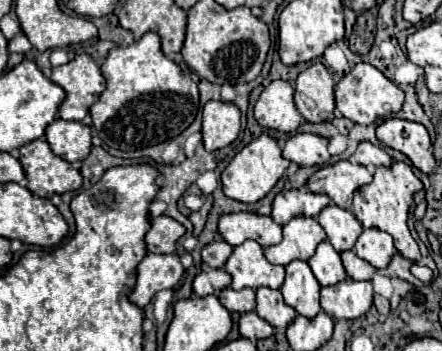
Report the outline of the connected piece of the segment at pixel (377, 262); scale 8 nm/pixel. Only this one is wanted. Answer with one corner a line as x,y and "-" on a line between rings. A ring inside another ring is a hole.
366,228
356,242
356,254
370,262
374,268
384,268
388,266
392,254
396,254
392,236
380,228

